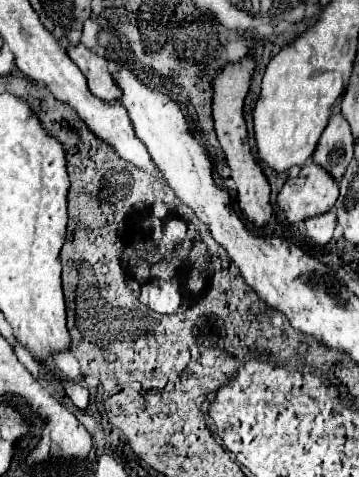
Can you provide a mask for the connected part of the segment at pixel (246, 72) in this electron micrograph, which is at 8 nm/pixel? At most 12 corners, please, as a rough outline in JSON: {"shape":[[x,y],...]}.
{"shape":[[253,61],[213,81],[213,119],[241,213],[263,229],[269,183],[247,145],[243,99]]}

